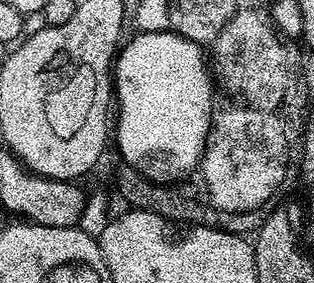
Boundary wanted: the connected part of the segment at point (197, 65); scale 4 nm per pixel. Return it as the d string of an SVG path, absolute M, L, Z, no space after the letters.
M148 31L140 32L136 35L137 37L133 41L129 42L127 47L125 45L120 50L115 63L115 95L117 98L117 104L124 107L124 109L127 109L127 111L123 111L123 123L118 125L118 127L121 128L121 139L115 143L118 154L121 159L124 157L135 159L135 157L139 157L139 155L143 155L143 153L147 153L147 151L159 151L159 149L165 149L165 151L171 151L173 155L177 155L177 157L179 157L179 161L181 161L183 165L187 165L187 167L189 167L189 165L194 165L197 167L203 156L207 135L211 127L211 124L207 122L207 109L209 109L210 105L215 103L215 96L213 96L211 91L211 83L213 84L213 81L204 50L199 48L195 42L181 38L175 33Z

